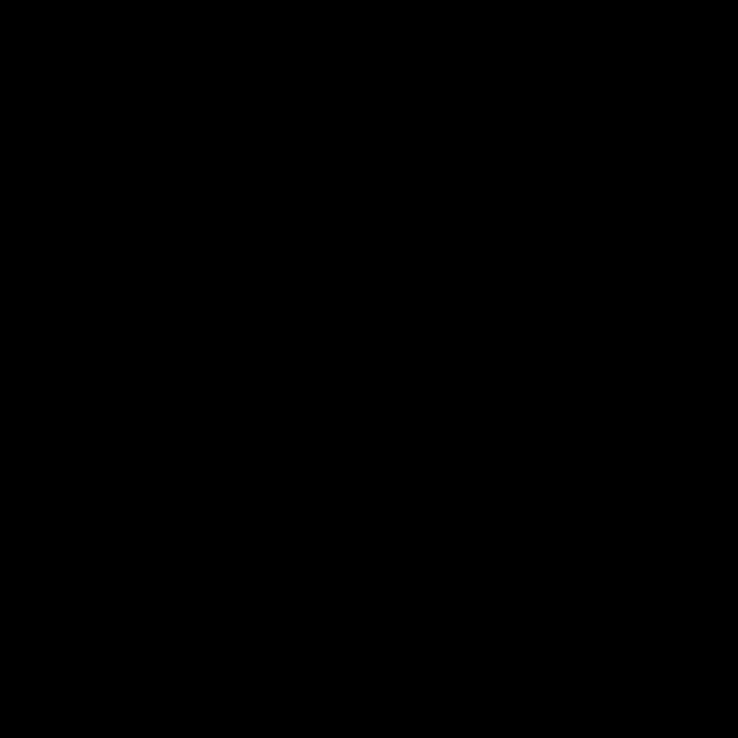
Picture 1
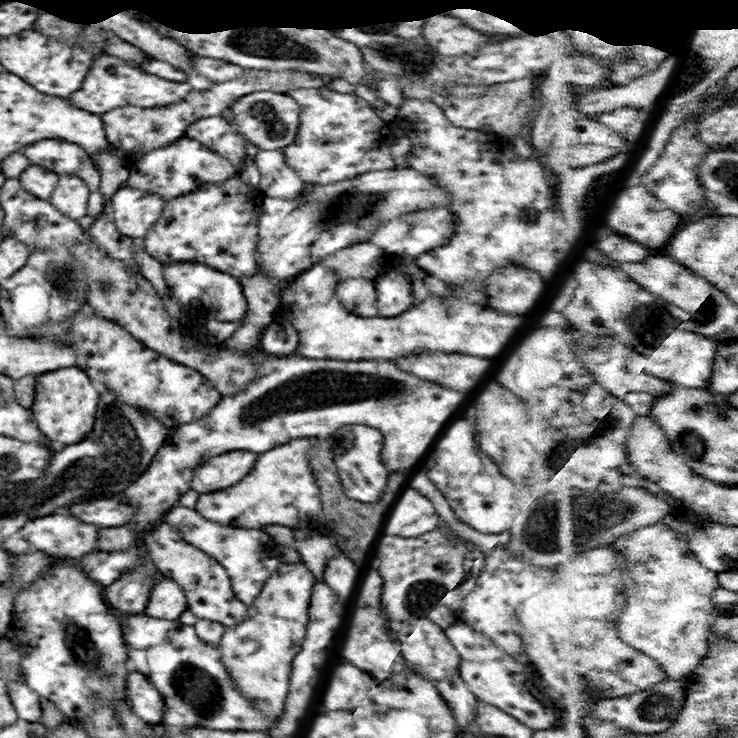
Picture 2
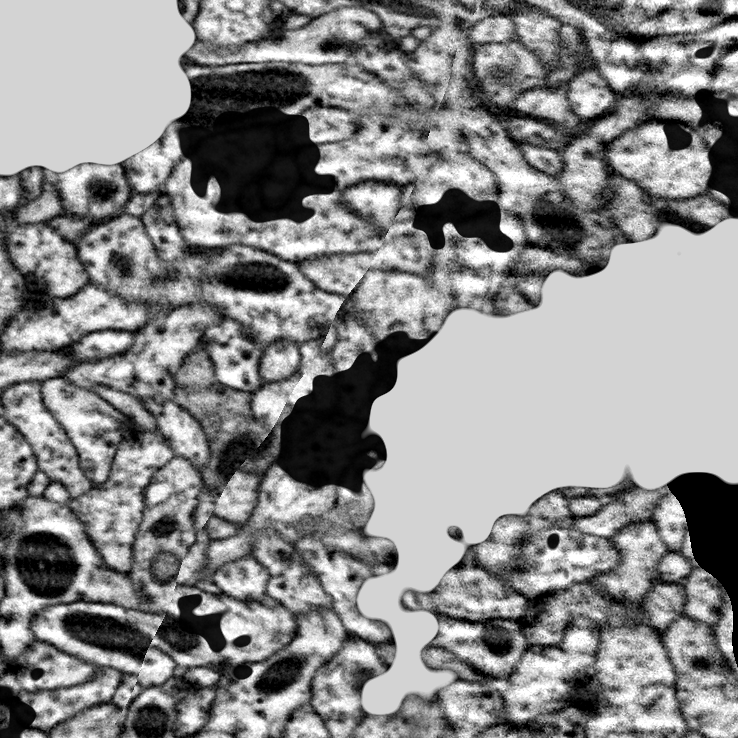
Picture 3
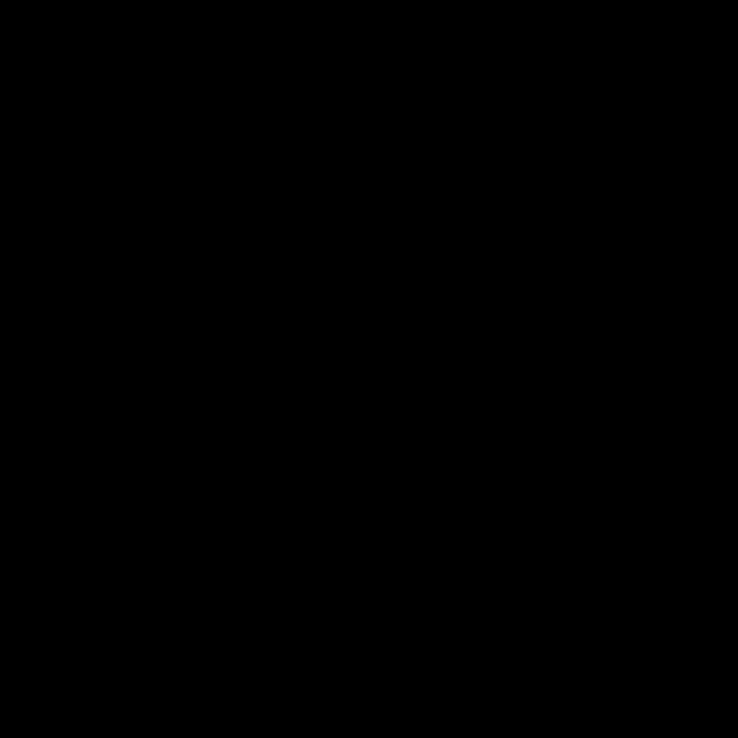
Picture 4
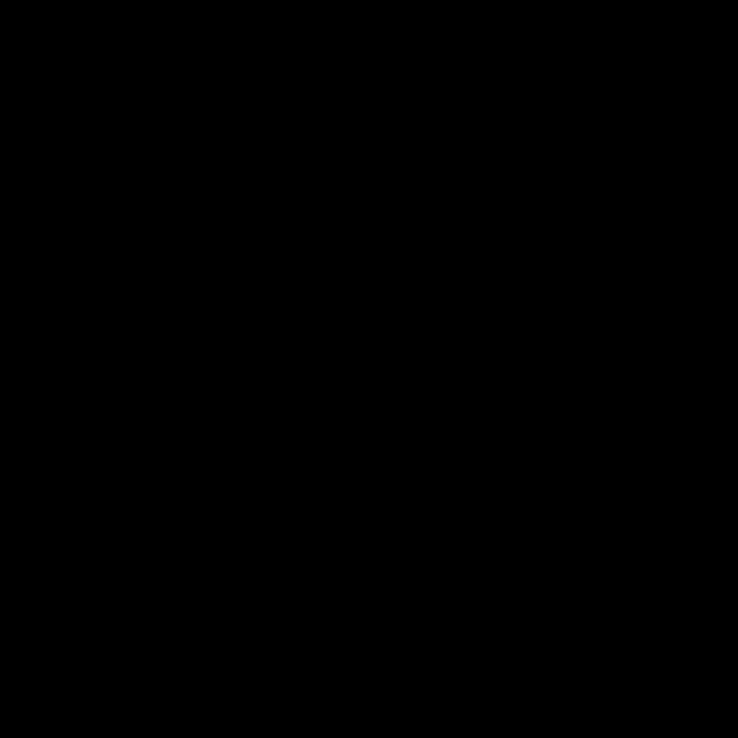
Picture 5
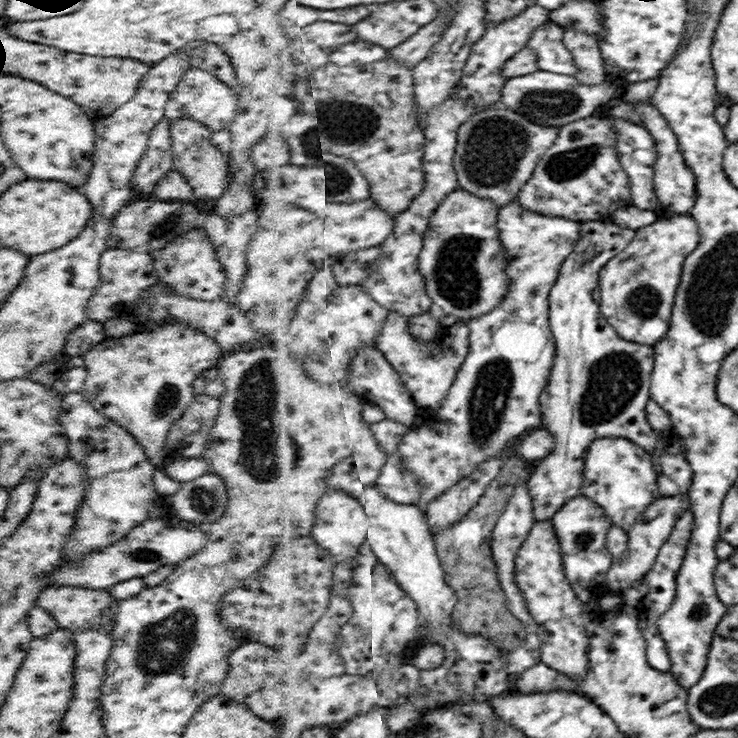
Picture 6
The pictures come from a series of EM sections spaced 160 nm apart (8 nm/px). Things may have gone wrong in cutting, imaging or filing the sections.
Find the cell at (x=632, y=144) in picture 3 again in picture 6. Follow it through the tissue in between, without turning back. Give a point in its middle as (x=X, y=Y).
(x=31, y=217)

